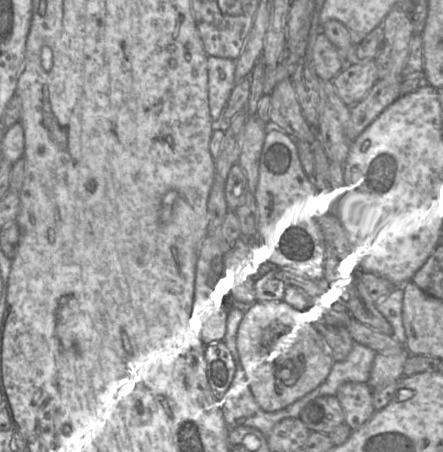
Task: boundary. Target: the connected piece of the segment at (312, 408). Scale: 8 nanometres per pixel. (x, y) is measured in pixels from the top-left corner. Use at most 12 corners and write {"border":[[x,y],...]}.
{"border":[[335,395],[314,398],[299,418],[310,431],[327,435],[345,423]]}

